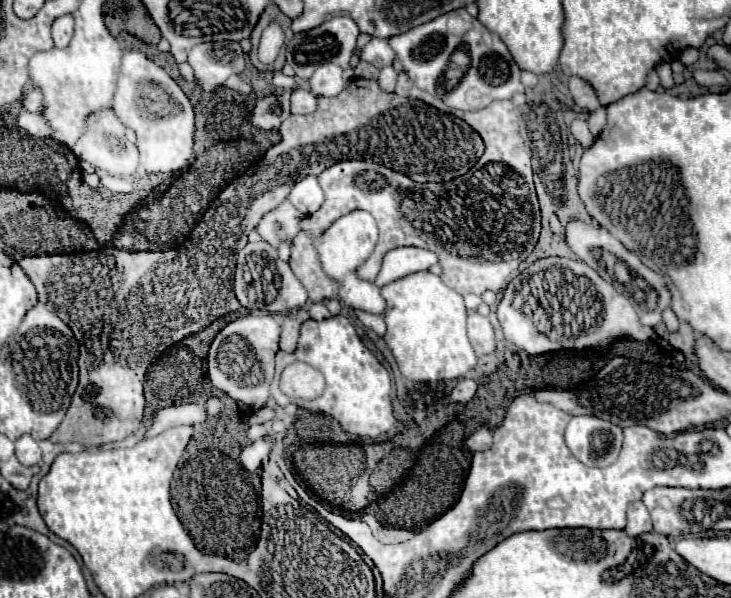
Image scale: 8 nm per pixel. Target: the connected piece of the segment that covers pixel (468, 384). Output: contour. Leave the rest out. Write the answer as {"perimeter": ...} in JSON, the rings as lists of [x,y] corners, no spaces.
{"perimeter":[[[459,379],[455,389],[453,389],[453,393],[451,393],[451,399],[455,403],[467,403],[467,401],[473,399],[475,391],[477,391],[477,381],[473,381],[473,379]]]}

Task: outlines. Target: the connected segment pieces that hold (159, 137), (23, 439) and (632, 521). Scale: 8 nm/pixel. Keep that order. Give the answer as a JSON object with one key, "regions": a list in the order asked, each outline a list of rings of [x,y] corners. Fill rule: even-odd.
{"regions":[[[[127,51],[123,55],[113,111],[123,121],[123,125],[137,133],[141,167],[147,173],[171,175],[175,171],[187,169],[195,143],[195,111],[187,95],[165,73],[165,69],[157,67],[139,51]]],[[[21,435],[15,441],[15,457],[19,459],[21,465],[37,465],[41,461],[39,443],[29,435]]],[[[635,501],[629,505],[627,509],[627,527],[625,531],[633,537],[641,535],[641,533],[647,533],[647,531],[653,531],[653,523],[649,519],[649,511],[647,507],[643,505],[643,501]]]]}

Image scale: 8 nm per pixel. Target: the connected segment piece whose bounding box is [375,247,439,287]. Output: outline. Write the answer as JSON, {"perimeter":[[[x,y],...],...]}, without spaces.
{"perimeter":[[[421,247],[391,249],[383,257],[383,265],[375,279],[375,285],[383,287],[405,275],[411,275],[417,271],[427,271],[435,263],[439,263],[439,257],[437,257],[437,253],[433,253],[429,249],[421,249]]]}

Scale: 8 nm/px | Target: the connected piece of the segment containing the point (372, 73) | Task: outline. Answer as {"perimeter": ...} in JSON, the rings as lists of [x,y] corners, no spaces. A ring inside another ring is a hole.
{"perimeter":[[[359,61],[359,65],[355,67],[355,75],[357,77],[363,77],[363,79],[377,79],[377,67],[373,67],[371,63],[365,63],[365,61]]]}

